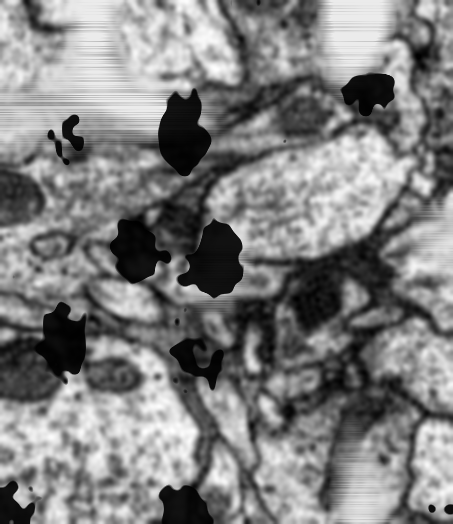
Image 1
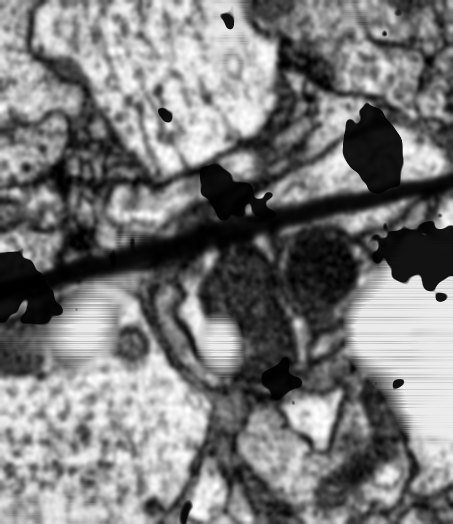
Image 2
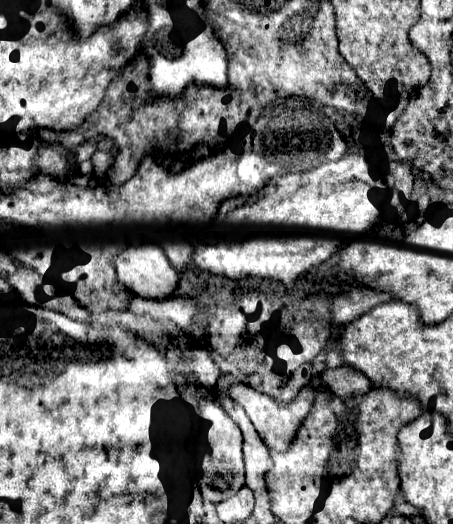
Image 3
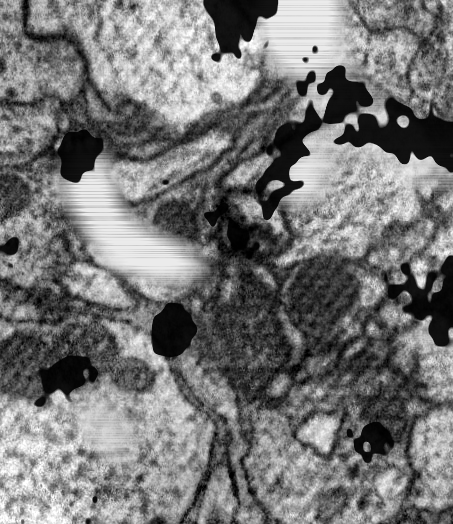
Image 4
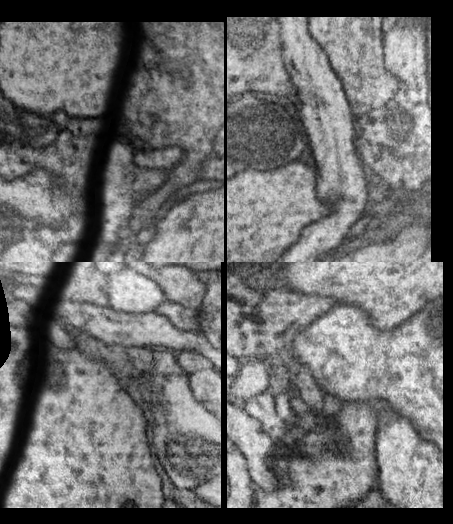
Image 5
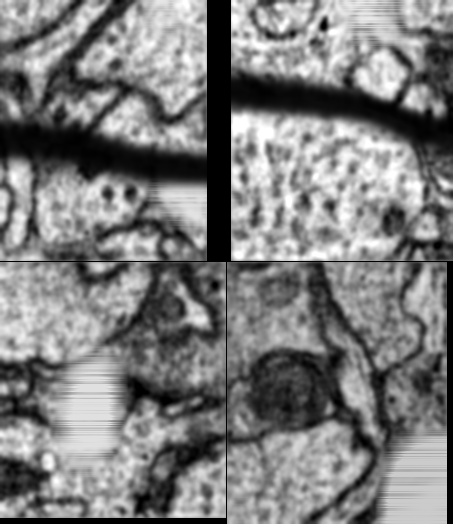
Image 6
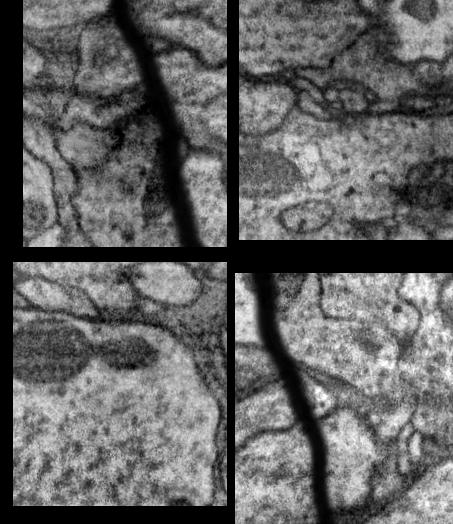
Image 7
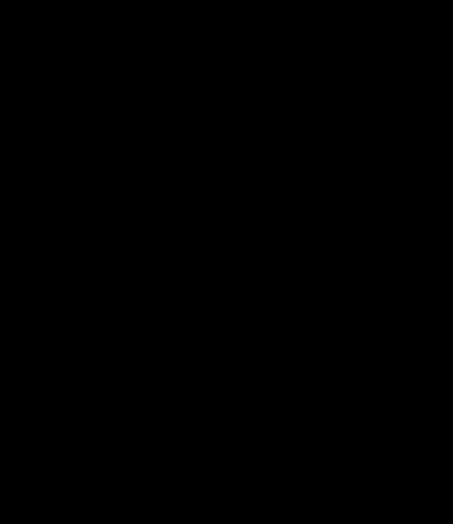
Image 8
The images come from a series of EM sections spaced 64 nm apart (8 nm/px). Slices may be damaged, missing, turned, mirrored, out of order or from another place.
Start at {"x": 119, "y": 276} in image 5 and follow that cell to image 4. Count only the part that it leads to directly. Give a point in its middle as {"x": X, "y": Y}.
{"x": 85, "y": 280}

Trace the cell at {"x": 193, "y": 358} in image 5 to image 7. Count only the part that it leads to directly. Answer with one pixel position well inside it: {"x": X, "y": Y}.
{"x": 27, "y": 66}

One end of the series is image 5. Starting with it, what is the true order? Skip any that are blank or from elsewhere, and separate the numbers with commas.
5, 6, 3, 7, 1, 4, 2

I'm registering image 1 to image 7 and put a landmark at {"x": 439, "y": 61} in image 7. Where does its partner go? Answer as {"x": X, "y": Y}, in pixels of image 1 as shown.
{"x": 182, "y": 89}

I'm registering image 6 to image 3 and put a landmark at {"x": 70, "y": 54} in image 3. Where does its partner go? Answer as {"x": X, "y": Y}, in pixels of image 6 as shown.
{"x": 69, "y": 300}

